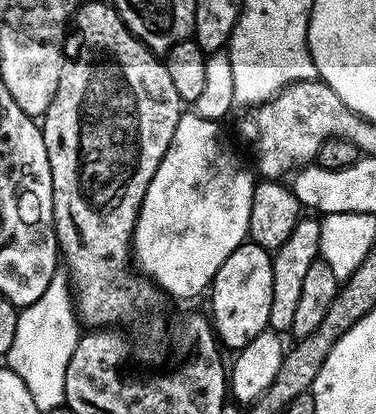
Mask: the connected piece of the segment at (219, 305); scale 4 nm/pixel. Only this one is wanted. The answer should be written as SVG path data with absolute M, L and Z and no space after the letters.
M245 242L222 262L218 274L210 285L212 312L210 320L219 343L225 349L239 350L249 344L258 334L268 328L270 298L274 294L272 256L265 248Z

